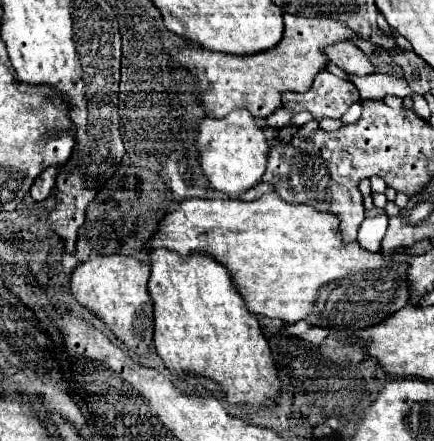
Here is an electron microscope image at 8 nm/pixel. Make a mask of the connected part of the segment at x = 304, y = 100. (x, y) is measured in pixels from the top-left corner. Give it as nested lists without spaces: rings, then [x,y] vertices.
[[[321,71],[307,93],[285,93],[283,103],[293,113],[303,109],[313,113],[313,119],[339,119],[351,103],[359,99],[359,91],[351,81],[339,79],[329,71]]]

